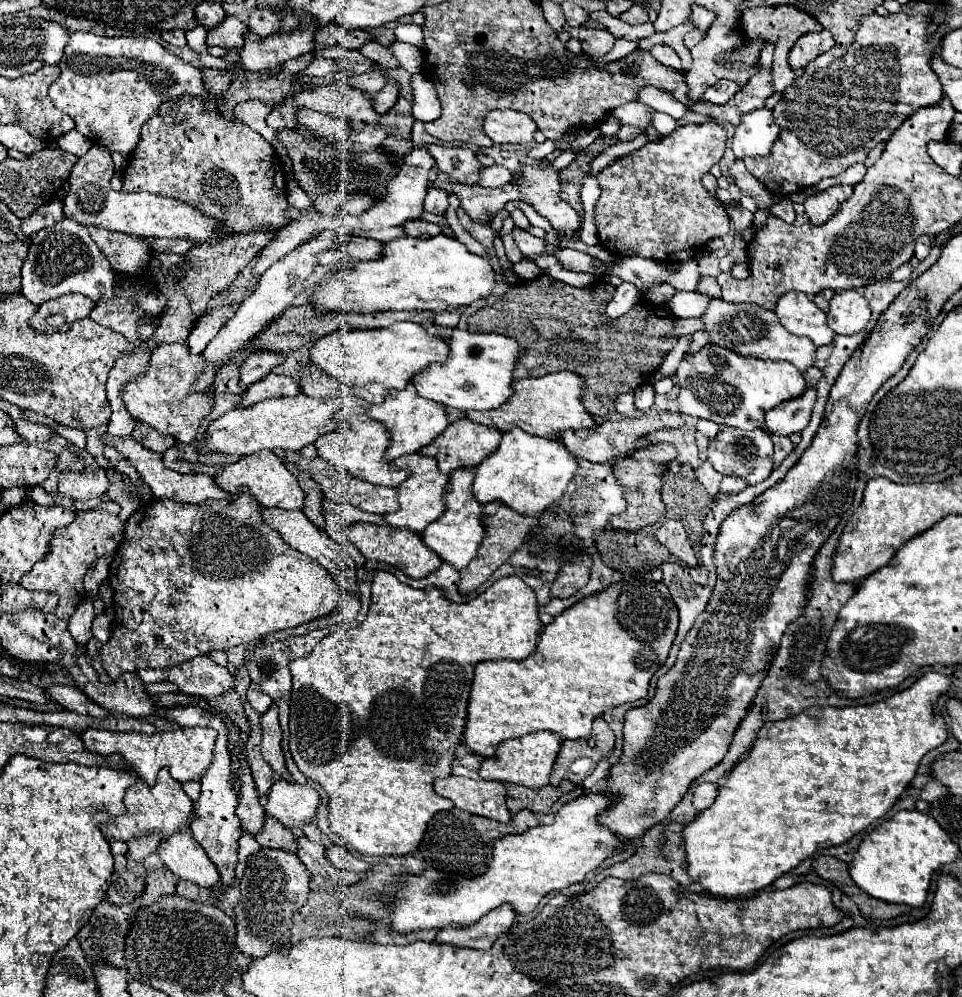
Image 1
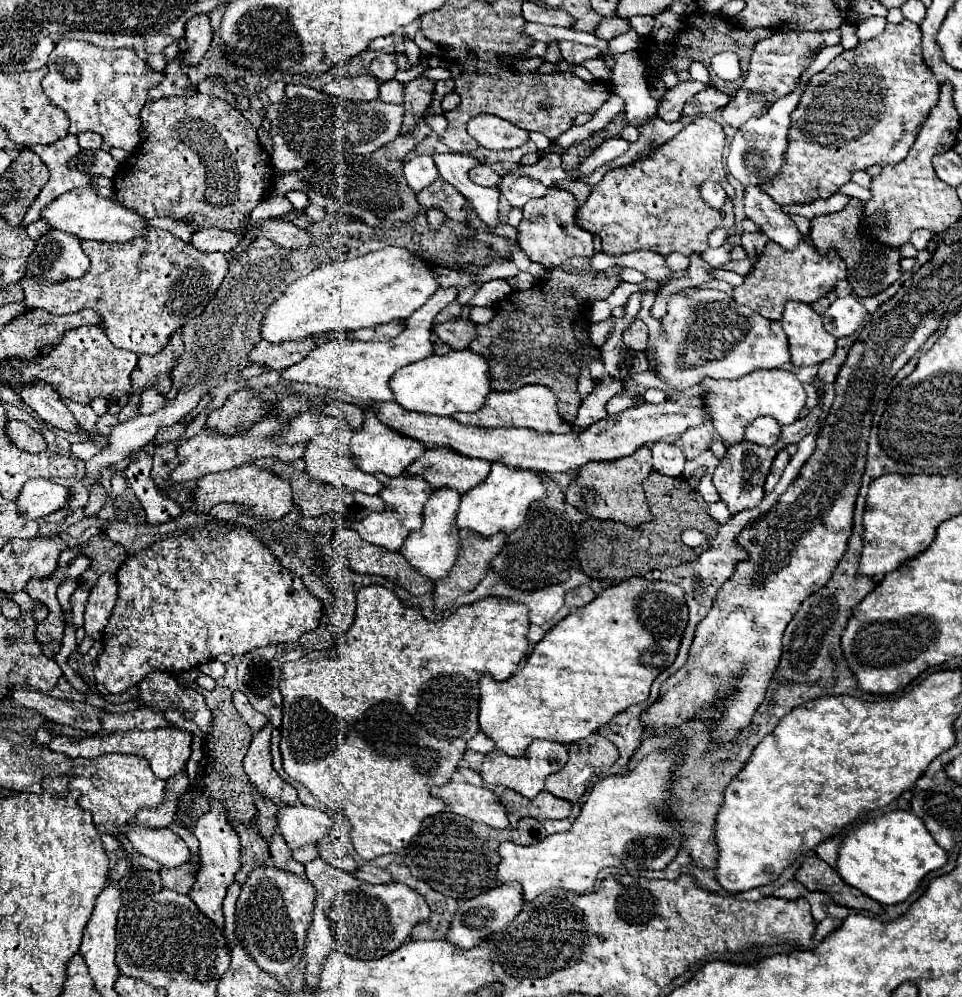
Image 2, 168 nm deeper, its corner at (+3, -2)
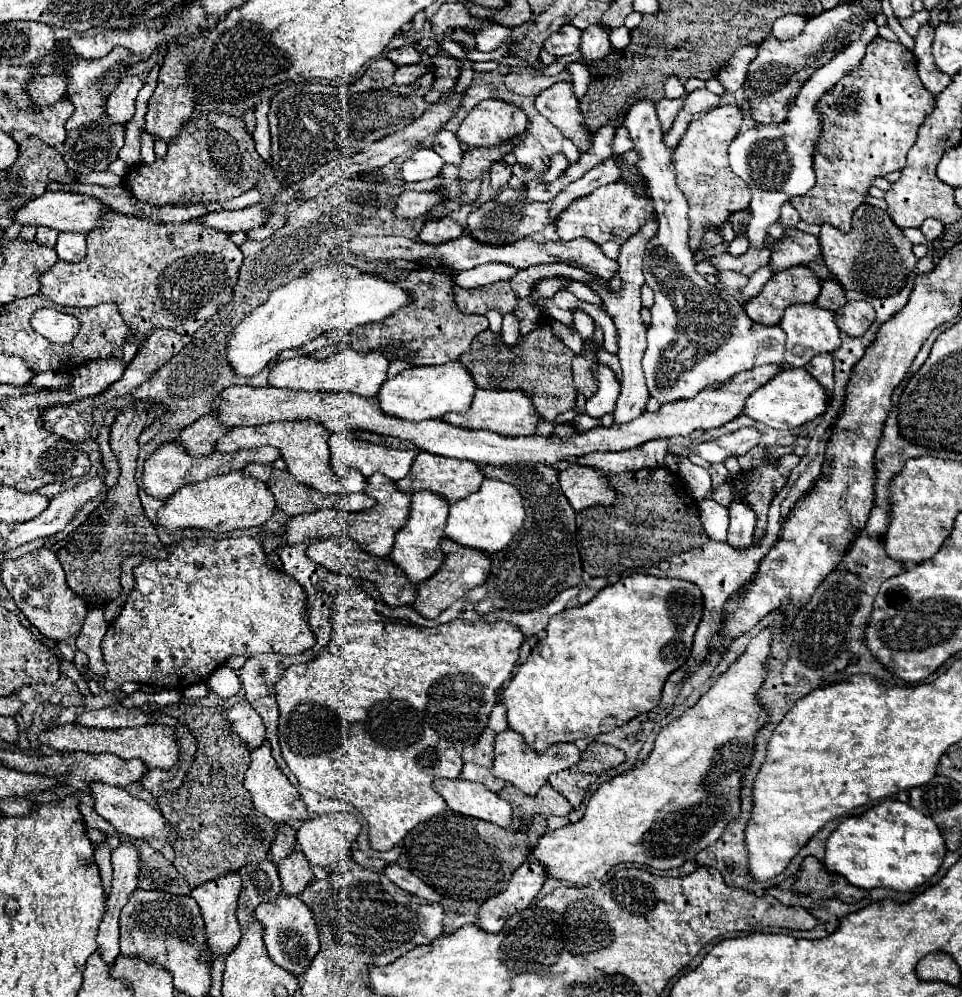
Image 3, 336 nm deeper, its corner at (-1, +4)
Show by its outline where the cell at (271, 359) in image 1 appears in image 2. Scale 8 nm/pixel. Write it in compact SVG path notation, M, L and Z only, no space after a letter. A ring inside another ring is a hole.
M304 338L298 342L282 342L282 344L270 344L270 342L260 342L252 352L250 352L250 362L258 362L268 366L268 370L284 370L292 364L298 364L316 348L316 338Z

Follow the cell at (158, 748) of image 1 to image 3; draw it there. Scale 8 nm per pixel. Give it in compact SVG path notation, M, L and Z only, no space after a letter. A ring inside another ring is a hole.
M66 724L58 726L52 730L42 732L40 742L58 750L58 752L90 752L90 754L100 754L100 752L110 752L116 754L124 760L140 758L146 762L148 768L160 768L160 770L170 770L178 762L178 744L174 736L172 726L160 726L160 724L146 724L140 728L120 728L120 730L102 730L102 728L86 728L80 724Z

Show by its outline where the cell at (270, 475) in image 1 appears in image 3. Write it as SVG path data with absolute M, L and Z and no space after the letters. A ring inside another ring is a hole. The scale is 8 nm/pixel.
M242 470L228 472L222 476L212 476L208 480L188 484L174 492L174 496L158 510L158 524L174 532L178 528L208 528L218 532L228 532L236 528L262 526L276 510L276 500L272 490L260 480L244 476Z

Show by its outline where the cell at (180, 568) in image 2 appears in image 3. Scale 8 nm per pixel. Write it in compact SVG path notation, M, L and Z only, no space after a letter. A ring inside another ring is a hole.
M240 536L240 538L194 538L194 540L182 538L178 542L172 542L166 550L168 550L166 560L152 560L150 558L150 560L144 560L142 564L138 564L134 568L134 582L136 584L134 584L132 592L128 594L122 612L108 626L108 632L102 640L102 654L104 654L104 660L106 660L106 668L108 668L108 672L104 676L104 688L108 692L122 686L124 682L142 682L142 684L170 686L172 690L182 690L178 686L190 686L194 682L206 680L216 668L222 666L222 662L226 662L234 654L242 654L246 658L262 654L262 652L300 654L300 652L306 652L316 642L314 632L308 628L308 600L306 600L304 588L292 576L288 576L284 572L278 572L276 568L270 566L270 560L264 554L258 540L254 540L250 536Z

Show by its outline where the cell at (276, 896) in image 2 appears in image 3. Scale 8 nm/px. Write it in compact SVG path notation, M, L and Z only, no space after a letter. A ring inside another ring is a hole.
M282 890L274 900L258 904L256 910L254 910L254 918L264 928L264 944L268 948L268 956L278 966L292 972L294 976L304 974L308 964L312 962L312 958L320 950L320 940L318 940L318 930L316 930L312 912L302 902L302 898L300 896L290 896Z

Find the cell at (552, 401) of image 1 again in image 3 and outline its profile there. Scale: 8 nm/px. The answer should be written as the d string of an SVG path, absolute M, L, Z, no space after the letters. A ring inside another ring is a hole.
M476 390L472 406L466 412L452 412L442 420L462 428L486 428L506 436L532 436L540 424L540 416L534 406L534 398L522 390Z

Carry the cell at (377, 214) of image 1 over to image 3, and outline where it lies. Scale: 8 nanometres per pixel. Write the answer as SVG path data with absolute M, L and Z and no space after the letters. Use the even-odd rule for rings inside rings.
M420 148L402 164L402 176L406 182L418 182L440 174L444 160L432 148Z

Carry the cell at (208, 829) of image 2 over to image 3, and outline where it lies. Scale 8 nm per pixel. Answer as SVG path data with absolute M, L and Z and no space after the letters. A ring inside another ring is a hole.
M228 872L224 876L218 876L212 882L204 882L200 886L196 886L190 894L198 902L204 924L206 924L206 936L208 936L208 944L210 944L210 952L212 952L208 956L210 960L214 960L220 954L232 952L240 940L240 926L236 920L236 900L238 900L240 888L242 888L240 872Z

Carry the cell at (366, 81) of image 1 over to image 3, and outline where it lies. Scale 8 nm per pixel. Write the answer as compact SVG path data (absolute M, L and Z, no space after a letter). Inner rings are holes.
M400 46L394 50L388 50L386 54L388 60L392 60L396 66L406 66L406 64L416 64L420 62L420 52L414 46Z

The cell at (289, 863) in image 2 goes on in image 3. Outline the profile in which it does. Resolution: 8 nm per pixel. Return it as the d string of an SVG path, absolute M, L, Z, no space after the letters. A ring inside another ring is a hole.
M298 850L290 852L290 856L278 864L278 874L282 880L282 888L288 894L302 894L302 890L314 878L308 860Z

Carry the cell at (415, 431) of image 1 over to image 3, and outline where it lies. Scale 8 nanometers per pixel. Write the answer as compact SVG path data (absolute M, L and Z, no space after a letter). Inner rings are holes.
M332 434L330 436L330 464L332 464L332 470L334 474L342 474L344 468L358 468L366 478L372 476L374 472L380 472L392 480L400 480L408 474L416 454L420 452L418 448L412 448L412 450L396 450L396 448L388 448L388 446L382 446L382 444L372 444L368 440L360 440L356 436L344 436L344 434Z

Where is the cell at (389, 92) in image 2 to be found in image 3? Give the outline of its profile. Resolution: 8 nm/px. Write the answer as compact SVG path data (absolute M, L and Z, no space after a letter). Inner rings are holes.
M424 62L414 64L414 66L400 66L400 68L394 72L394 84L396 84L396 86L408 86L408 84L412 84L416 78L420 78L422 74L426 74L428 70L432 72L434 66L430 68L430 66L426 66Z

